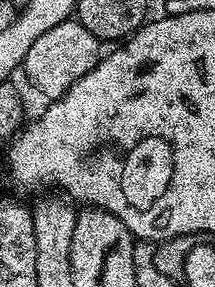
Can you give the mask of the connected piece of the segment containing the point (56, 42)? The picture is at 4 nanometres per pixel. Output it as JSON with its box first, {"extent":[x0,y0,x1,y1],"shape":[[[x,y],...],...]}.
{"extent":[23,18,103,101],"shape":[[[76,18],[64,19],[55,29],[47,29],[27,49],[27,57],[23,64],[23,75],[33,82],[33,87],[41,95],[46,95],[46,100],[52,101],[61,99],[78,83],[83,76],[91,73],[95,65],[103,57],[102,40],[96,39],[82,23],[77,22]]]}

